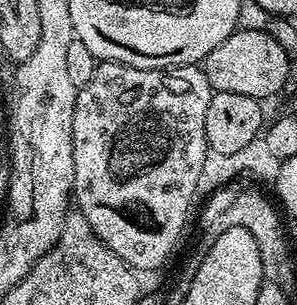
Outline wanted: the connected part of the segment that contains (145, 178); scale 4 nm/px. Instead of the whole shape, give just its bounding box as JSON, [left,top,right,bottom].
[72,60,212,274]

